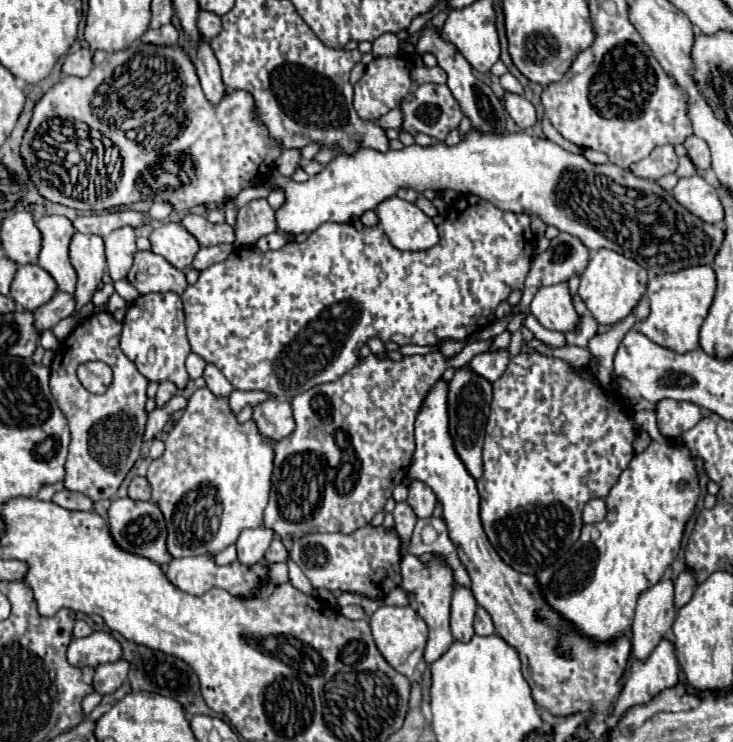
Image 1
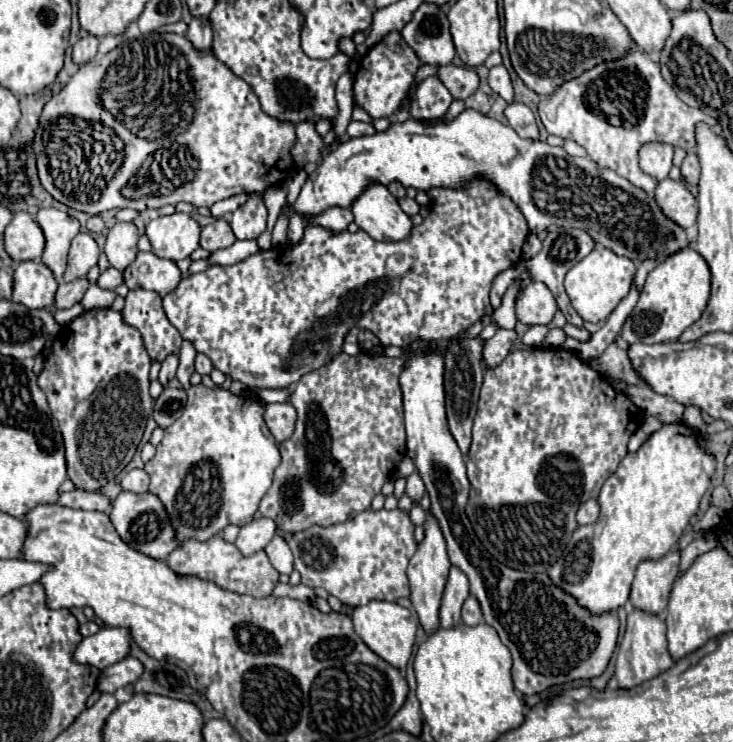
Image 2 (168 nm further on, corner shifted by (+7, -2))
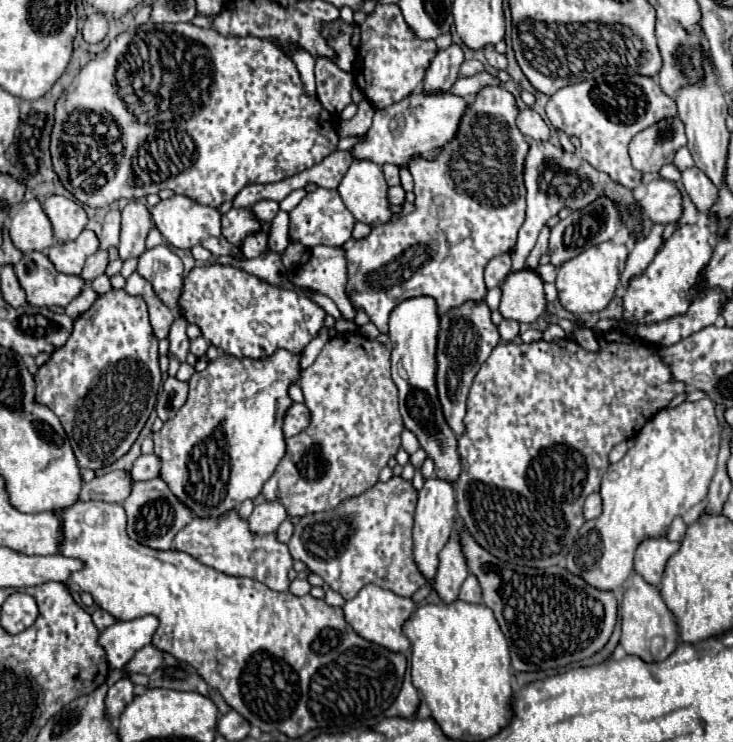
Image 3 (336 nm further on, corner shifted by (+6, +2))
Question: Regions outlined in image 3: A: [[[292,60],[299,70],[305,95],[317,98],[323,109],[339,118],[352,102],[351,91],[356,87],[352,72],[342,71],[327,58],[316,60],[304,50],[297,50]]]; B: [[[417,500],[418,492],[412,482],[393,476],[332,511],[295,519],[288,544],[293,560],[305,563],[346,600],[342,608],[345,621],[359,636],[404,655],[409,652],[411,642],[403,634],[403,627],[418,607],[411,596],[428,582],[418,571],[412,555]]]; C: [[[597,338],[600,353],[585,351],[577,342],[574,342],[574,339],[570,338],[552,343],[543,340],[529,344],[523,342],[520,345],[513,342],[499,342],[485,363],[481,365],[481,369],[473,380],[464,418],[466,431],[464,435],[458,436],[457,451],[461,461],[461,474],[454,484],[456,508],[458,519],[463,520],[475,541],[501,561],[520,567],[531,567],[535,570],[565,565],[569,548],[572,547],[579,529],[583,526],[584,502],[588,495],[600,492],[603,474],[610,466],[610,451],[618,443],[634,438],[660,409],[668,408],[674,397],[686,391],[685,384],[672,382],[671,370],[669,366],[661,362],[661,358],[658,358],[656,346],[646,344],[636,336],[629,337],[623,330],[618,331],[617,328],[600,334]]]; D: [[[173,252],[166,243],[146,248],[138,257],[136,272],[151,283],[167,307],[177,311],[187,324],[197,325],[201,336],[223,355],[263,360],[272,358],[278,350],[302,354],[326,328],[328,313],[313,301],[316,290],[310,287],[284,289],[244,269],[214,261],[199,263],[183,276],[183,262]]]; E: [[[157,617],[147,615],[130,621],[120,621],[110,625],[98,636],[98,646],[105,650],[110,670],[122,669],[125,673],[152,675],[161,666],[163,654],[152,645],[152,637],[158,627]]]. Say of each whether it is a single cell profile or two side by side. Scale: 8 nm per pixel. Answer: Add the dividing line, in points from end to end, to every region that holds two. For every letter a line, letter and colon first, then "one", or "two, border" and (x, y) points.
A: two, border (316, 60), (314, 63), (316, 97)
B: two, border (410, 598), (396, 594), (377, 584), (369, 583), (346, 601)
C: one
D: two, border (184, 276), (181, 290), (177, 296), (176, 310)
E: two, border (151, 644), (145, 644), (137, 650), (122, 668)

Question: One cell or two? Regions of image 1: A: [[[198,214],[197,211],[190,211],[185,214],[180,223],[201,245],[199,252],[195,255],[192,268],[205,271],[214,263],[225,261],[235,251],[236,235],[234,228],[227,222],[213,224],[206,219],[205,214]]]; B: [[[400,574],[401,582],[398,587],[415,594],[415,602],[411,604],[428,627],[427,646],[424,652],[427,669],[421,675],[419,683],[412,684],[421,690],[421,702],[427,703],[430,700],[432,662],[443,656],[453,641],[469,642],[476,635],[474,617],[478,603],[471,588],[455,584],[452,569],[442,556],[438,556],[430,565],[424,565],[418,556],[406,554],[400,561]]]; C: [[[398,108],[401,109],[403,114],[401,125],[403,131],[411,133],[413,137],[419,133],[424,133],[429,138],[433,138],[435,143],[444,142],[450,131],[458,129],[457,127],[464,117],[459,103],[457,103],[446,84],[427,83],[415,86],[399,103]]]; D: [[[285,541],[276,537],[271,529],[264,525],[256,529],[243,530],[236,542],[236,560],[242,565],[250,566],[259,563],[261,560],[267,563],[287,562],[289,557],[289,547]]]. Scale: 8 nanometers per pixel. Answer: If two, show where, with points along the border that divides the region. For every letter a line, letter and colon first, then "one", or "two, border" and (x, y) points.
A: two, border (233, 244), (221, 243), (201, 247)
B: two, border (455, 584), (449, 604), (449, 627), (450, 633), (455, 640)
C: one
D: two, border (275, 536), (264, 552), (264, 559)

